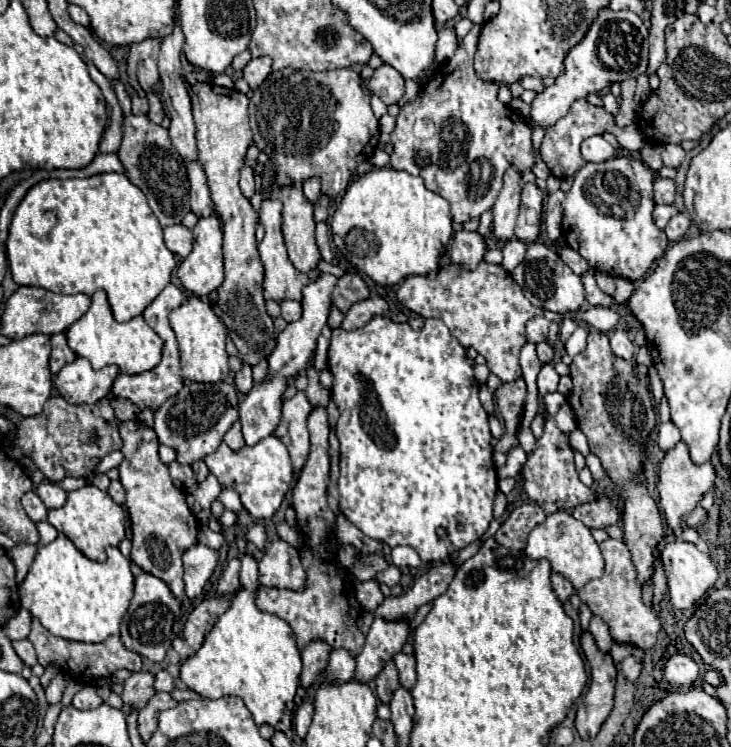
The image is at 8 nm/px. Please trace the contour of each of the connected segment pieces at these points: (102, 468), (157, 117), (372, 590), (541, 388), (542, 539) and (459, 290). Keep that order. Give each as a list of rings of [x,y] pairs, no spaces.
[[[116,450],[116,452],[110,452],[100,464],[98,464],[98,468],[96,468],[96,472],[108,472],[110,468],[118,468],[120,466],[120,462],[122,462],[122,452],[120,450]]]
[[[148,94],[148,102],[150,102],[150,110],[148,110],[148,118],[150,118],[150,122],[154,122],[154,124],[160,124],[162,122],[162,118],[164,118],[164,108],[162,108],[162,102],[158,100],[158,96],[156,94]]]
[[[368,580],[368,582],[360,582],[356,586],[356,598],[364,610],[374,612],[376,606],[384,600],[384,594],[380,592],[380,586],[376,580]]]
[[[546,364],[542,370],[540,370],[540,374],[538,374],[538,394],[540,396],[546,396],[548,392],[554,392],[556,388],[558,388],[558,380],[560,380],[560,376],[556,374],[556,370],[554,370],[554,366],[550,366],[550,364]]]
[[[554,512],[546,516],[542,524],[538,524],[530,536],[528,536],[528,546],[526,546],[526,556],[532,560],[546,558],[552,564],[552,570],[568,578],[574,586],[574,590],[582,588],[586,582],[600,578],[604,572],[604,558],[600,554],[600,548],[590,532],[580,520],[576,520],[570,512]]]
[[[480,262],[474,272],[448,264],[430,284],[428,280],[404,280],[398,288],[398,302],[422,318],[440,318],[464,348],[474,348],[486,358],[486,366],[502,382],[520,378],[518,354],[526,342],[524,326],[532,316],[542,314],[502,266],[488,262]]]

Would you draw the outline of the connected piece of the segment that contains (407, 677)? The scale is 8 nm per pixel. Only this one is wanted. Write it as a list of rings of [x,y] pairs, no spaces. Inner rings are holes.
[[[396,654],[394,656],[394,664],[398,668],[398,674],[400,674],[400,684],[410,690],[414,686],[414,680],[416,680],[416,660],[412,654]]]

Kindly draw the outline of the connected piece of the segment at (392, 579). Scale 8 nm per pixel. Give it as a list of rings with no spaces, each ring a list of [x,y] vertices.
[[[388,566],[386,570],[376,576],[376,580],[392,588],[392,586],[396,586],[400,582],[400,570],[396,566]]]

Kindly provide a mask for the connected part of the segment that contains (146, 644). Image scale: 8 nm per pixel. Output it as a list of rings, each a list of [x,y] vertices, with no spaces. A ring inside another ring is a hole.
[[[142,572],[140,576],[136,576],[132,602],[128,606],[128,614],[122,618],[120,624],[120,640],[132,652],[138,652],[140,656],[152,662],[162,662],[166,652],[172,648],[172,640],[174,640],[172,626],[176,618],[180,618],[180,604],[170,592],[170,588],[160,578]]]

